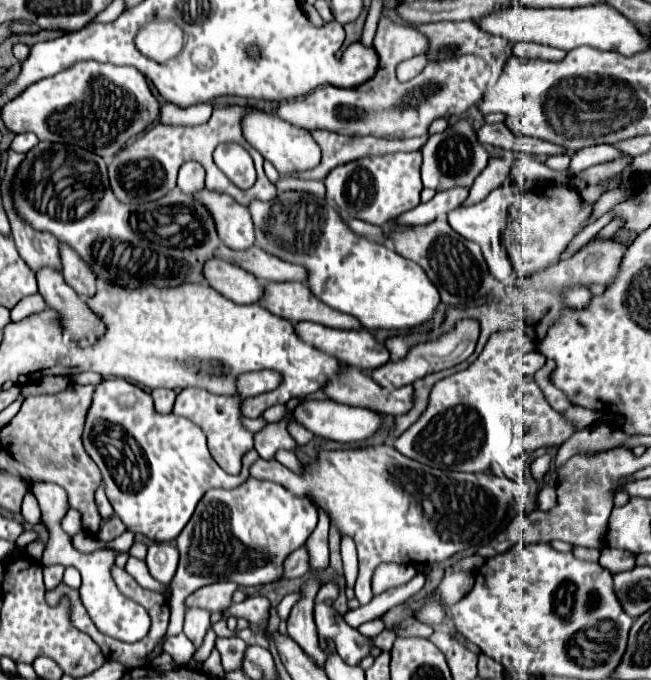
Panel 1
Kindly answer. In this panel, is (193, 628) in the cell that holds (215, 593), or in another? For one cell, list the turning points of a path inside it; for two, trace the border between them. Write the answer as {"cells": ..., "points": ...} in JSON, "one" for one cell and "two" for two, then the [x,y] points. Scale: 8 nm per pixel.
{"cells":"two","points":[[187,609],[206,609],[206,612],[209,612],[211,615]]}

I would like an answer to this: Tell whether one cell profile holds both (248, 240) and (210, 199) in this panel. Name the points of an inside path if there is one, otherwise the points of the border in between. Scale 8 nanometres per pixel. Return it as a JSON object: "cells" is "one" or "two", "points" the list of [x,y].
{"cells":"one","points":[[243,243]]}

